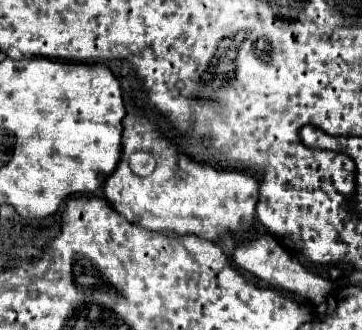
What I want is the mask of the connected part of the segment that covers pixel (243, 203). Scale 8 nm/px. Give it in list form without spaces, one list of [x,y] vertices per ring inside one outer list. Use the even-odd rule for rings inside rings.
[[[129,112],[123,120],[123,158],[117,166],[117,170],[111,174],[111,178],[105,184],[105,198],[115,208],[119,214],[123,214],[129,222],[141,224],[143,228],[149,230],[171,230],[177,234],[193,234],[205,240],[217,242],[217,236],[223,232],[245,232],[249,224],[253,224],[255,216],[255,206],[259,198],[259,182],[249,174],[249,172],[217,172],[211,166],[205,166],[197,160],[193,160],[191,154],[187,154],[180,145],[161,132],[160,127],[155,122],[149,122],[145,116]],[[137,150],[151,152],[157,160],[157,168],[151,176],[141,178],[135,176],[129,168],[129,156]]]

